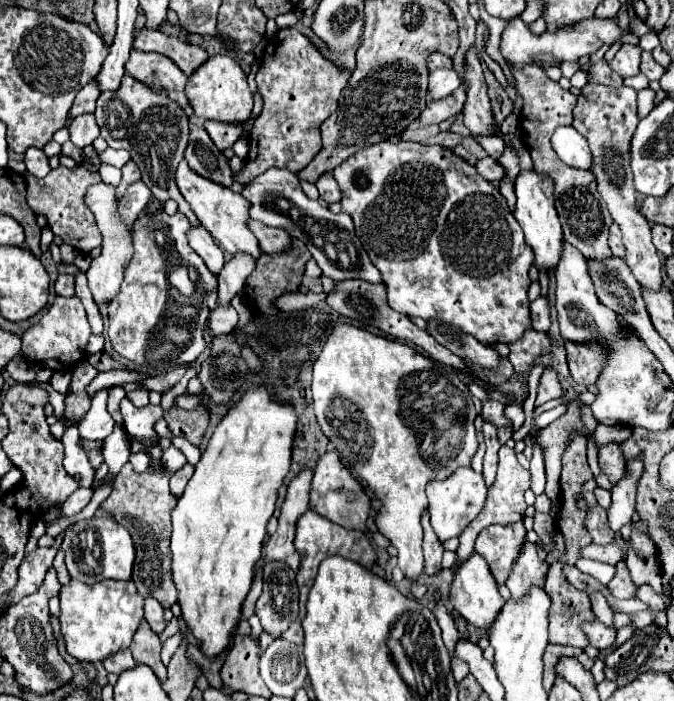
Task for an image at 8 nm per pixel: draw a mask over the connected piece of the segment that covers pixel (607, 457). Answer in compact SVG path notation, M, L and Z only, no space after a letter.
M607 444L599 448L599 468L612 483L618 483L622 479L625 464L623 464L623 454L619 444Z

